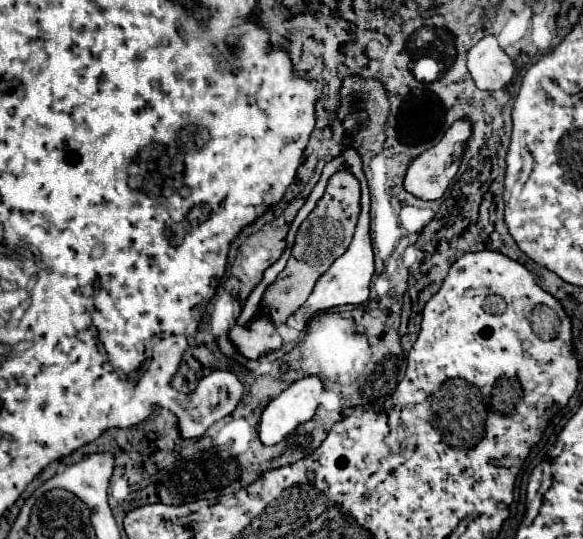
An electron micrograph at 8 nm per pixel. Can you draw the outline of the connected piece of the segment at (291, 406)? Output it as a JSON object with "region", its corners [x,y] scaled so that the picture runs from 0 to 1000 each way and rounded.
{"region":[[[532,696],[504,707],[473,740],[467,740],[446,777],[446,814],[453,826],[470,826],[501,803],[515,785],[532,781],[545,755],[545,737],[556,714]]]}

